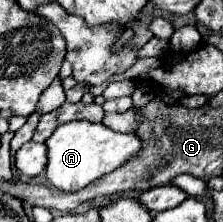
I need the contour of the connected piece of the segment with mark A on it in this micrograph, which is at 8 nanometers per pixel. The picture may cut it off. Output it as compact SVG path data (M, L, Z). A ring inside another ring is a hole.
M71 121L59 125L53 131L53 135L45 141L45 145L49 151L45 175L49 183L61 191L79 191L89 183L93 183L95 179L103 177L105 173L111 173L123 163L135 159L135 155L139 155L141 151L141 139L137 139L135 133L121 135L101 123L89 121Z

